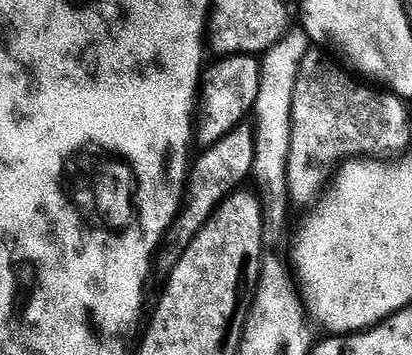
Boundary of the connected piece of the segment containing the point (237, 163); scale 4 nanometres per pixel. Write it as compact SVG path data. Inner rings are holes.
M241 124L237 130L231 130L222 140L207 147L200 159L195 159L190 168L186 197L183 199L180 215L170 231L170 243L163 251L165 254L160 258L165 264L165 269L170 270L175 266L201 228L216 215L220 205L252 178L256 136L257 131L251 125L248 127L248 124ZM246 180L247 182L244 182Z

